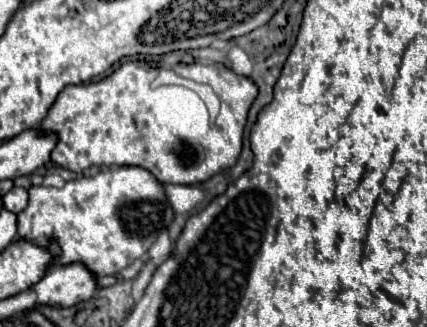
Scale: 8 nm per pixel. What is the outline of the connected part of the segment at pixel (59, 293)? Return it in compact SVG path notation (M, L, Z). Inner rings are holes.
M84 264L52 266L32 290L38 296L38 306L70 308L92 298L96 292L96 278L84 268Z

